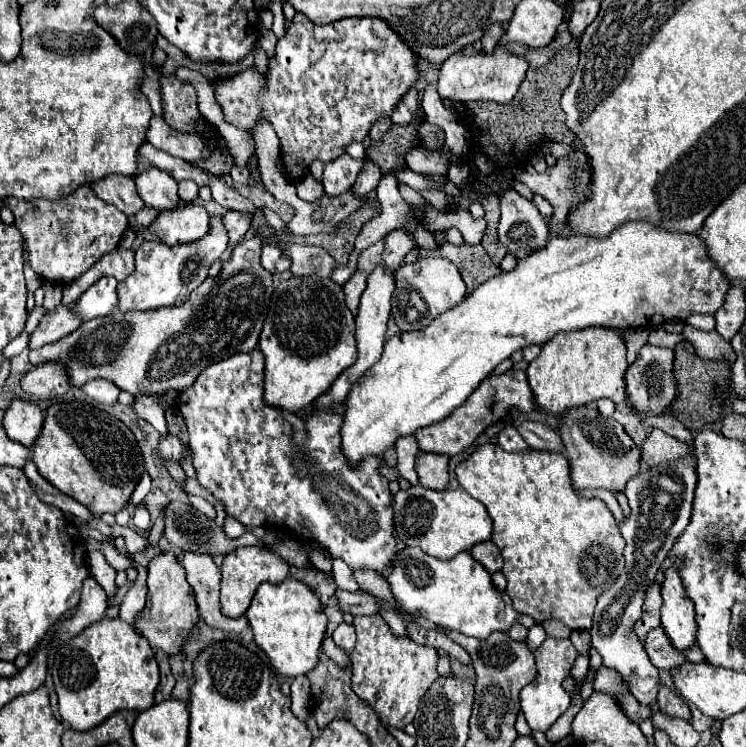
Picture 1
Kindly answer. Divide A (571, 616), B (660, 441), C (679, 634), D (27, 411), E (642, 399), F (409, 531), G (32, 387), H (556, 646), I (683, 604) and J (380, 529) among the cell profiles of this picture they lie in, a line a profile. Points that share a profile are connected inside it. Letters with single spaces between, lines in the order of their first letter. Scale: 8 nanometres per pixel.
A
B
C I
D
E
F
G
H
J

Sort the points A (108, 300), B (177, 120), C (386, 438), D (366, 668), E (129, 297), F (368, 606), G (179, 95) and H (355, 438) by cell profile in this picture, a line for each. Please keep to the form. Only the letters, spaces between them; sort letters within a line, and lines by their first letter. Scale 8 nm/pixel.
A
B G
C H
D
E
F

